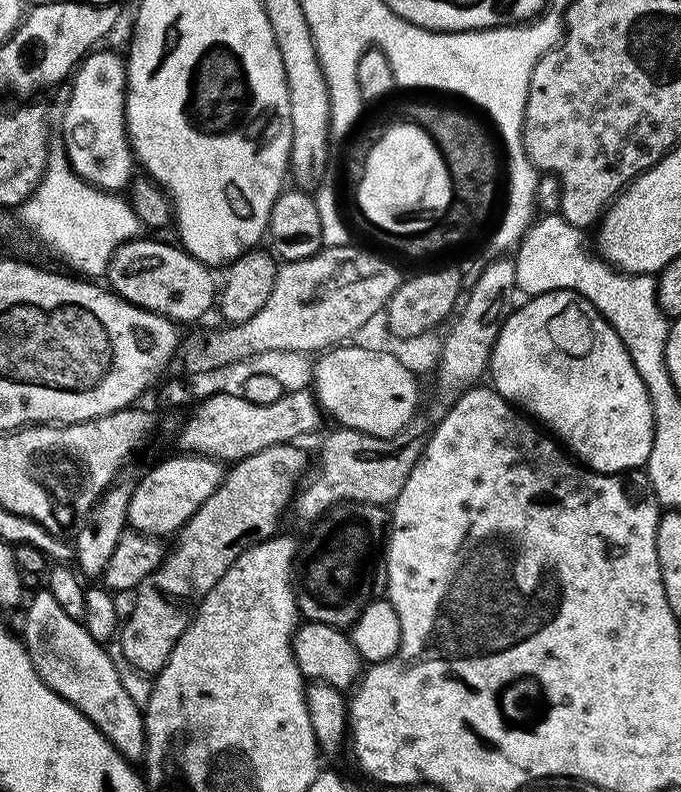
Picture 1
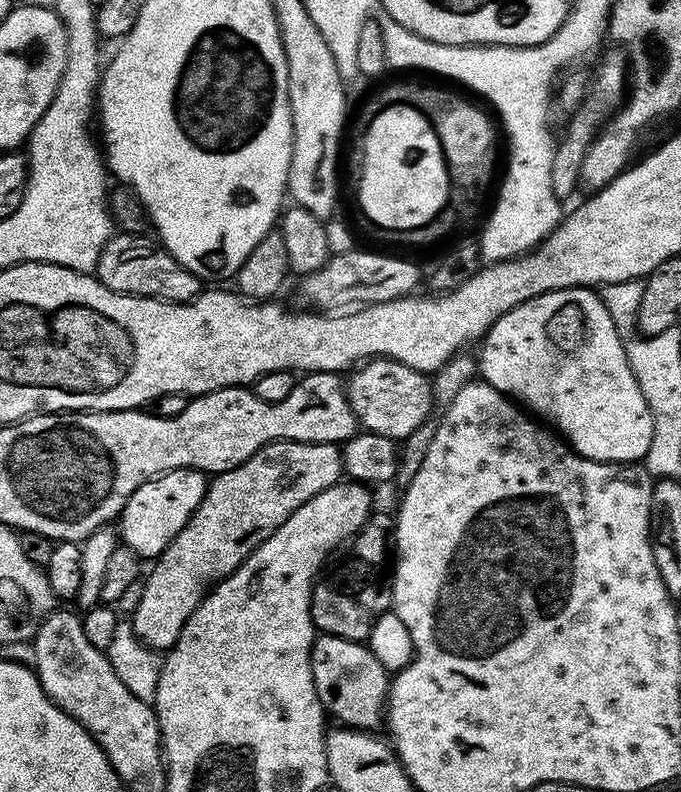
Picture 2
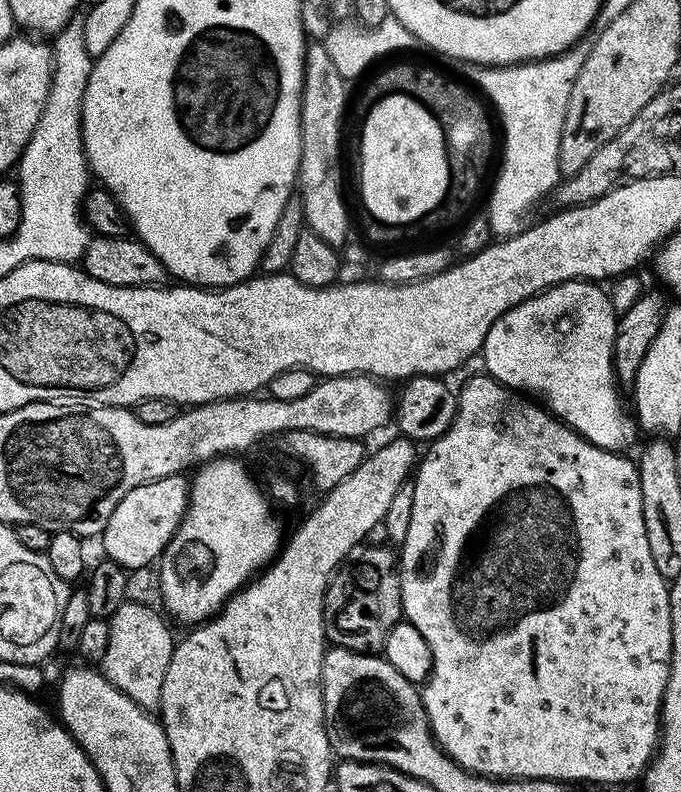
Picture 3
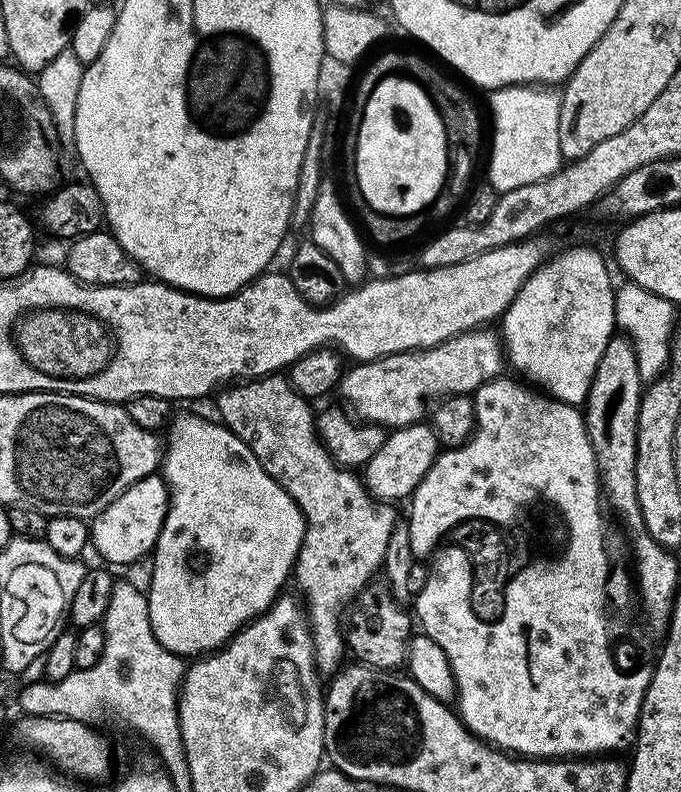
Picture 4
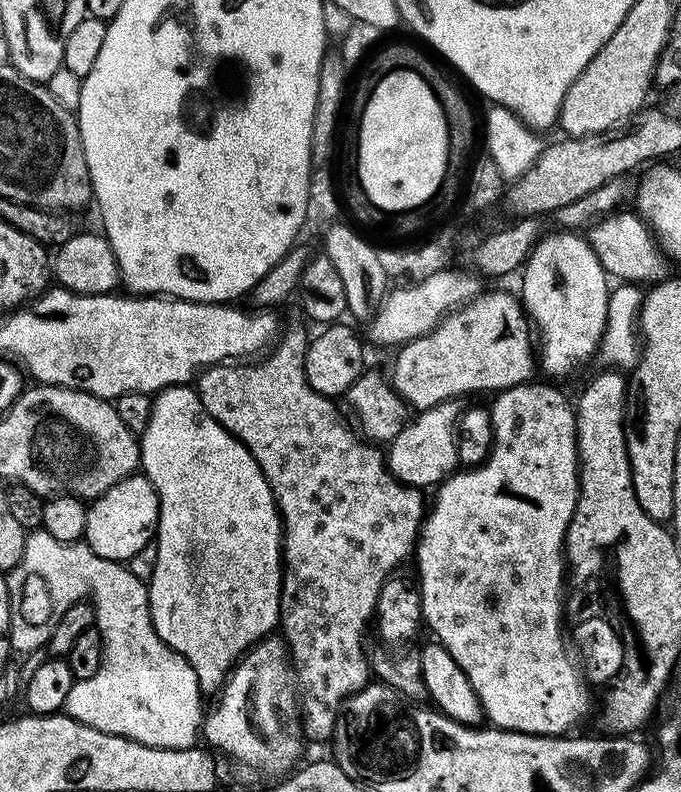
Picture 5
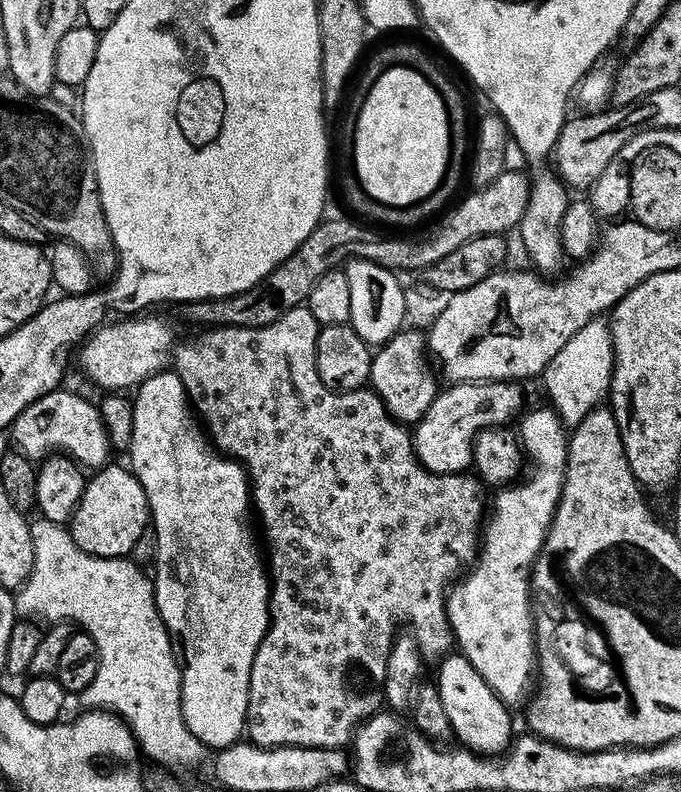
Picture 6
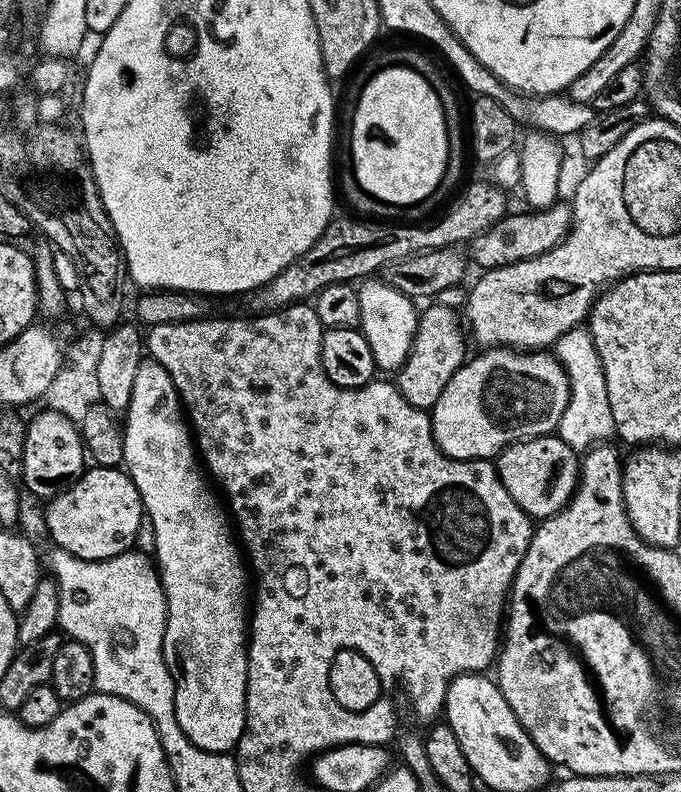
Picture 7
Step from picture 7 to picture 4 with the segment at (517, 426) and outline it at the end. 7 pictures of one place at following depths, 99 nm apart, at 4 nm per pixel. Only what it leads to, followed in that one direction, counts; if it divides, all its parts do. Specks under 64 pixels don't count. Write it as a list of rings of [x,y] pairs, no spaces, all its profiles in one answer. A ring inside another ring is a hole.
[[[427,423],[411,424],[405,428],[395,429],[385,435],[382,450],[370,458],[370,462],[362,469],[362,479],[365,488],[380,502],[397,502],[411,497],[422,478],[430,470],[438,455],[438,441],[436,433]]]

